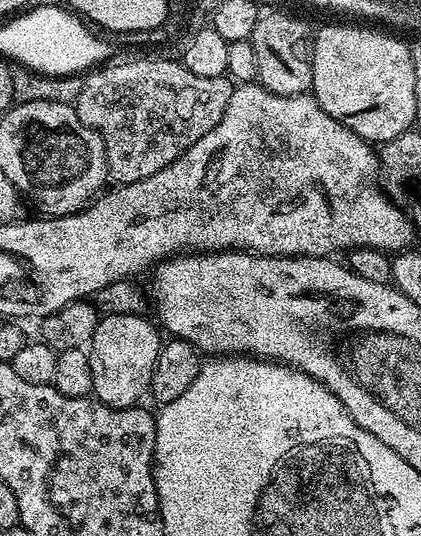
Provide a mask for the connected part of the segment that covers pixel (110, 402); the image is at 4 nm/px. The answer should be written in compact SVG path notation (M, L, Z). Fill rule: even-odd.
M107 314L100 319L97 330L93 330L93 338L89 345L87 357L89 366L93 370L93 396L102 404L107 404L110 408L129 408L140 403L142 396L148 395L153 378L153 366L157 362L157 354L161 347L161 332L154 323L150 324L146 320L146 315L140 314L117 314L116 316Z

